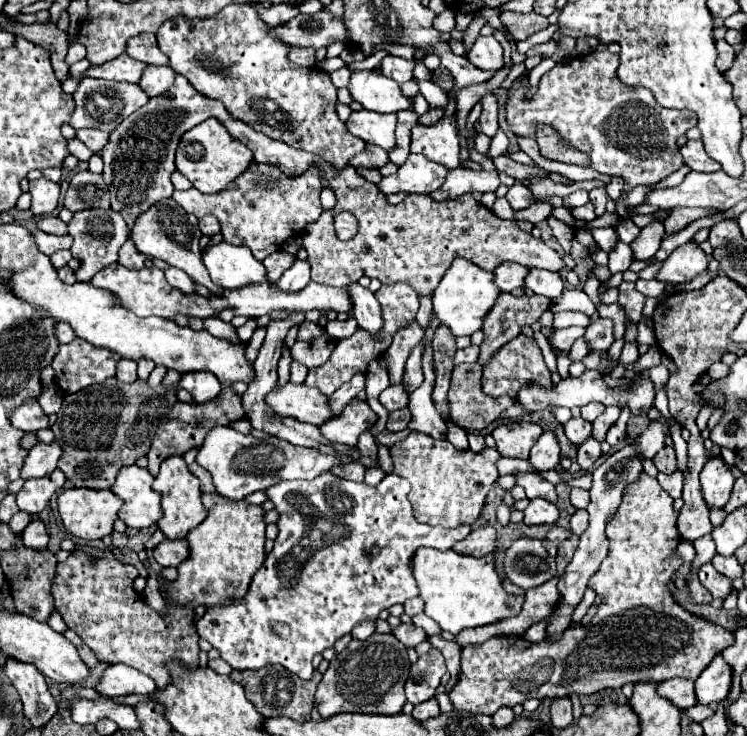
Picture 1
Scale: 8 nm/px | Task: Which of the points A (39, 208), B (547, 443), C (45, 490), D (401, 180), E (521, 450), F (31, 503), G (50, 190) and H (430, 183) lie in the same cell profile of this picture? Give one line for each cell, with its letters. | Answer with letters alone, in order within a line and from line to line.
A G
B
C F
D H
E

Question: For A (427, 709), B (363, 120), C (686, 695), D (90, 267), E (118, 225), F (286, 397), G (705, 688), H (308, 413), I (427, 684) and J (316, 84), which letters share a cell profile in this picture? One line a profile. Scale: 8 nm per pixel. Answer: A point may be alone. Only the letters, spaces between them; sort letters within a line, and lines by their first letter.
A
B
C
D E
F H
G
I
J

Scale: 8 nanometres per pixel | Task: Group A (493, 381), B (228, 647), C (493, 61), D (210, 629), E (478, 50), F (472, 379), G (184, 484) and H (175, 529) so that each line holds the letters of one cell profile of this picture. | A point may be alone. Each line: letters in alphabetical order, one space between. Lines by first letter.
A
B D
C E
F
G H

